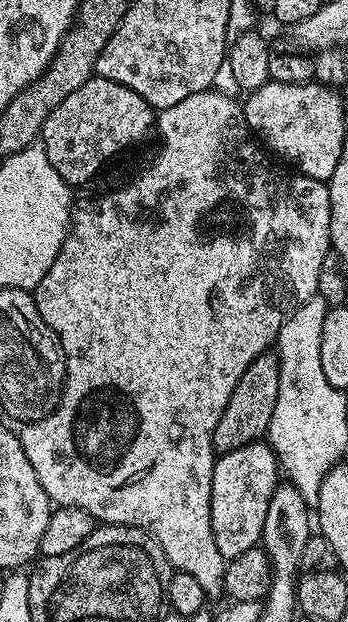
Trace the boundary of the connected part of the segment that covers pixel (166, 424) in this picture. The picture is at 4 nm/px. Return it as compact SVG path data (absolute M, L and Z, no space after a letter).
M214 91L188 94L184 102L176 102L176 106L168 106L157 113L156 132L162 135L162 149L131 184L116 189L114 193L106 192L102 197L86 196L75 203L70 233L66 235L60 254L56 254L56 262L52 262L32 292L44 322L62 344L62 353L66 356L66 383L53 412L43 420L23 423L20 428L24 454L28 454L28 462L32 462L36 478L40 478L40 486L44 486L50 501L64 508L84 510L102 524L143 528L162 547L171 569L192 574L210 598L223 595L228 563L220 550L216 550L210 517L216 422L220 422L220 414L224 414L224 406L228 406L228 398L232 398L236 382L244 378L244 370L248 370L258 355L277 341L280 326L284 326L289 316L317 293L320 266L332 248L329 183L308 178L279 163L252 135L252 129L246 125L243 105L222 92Z

